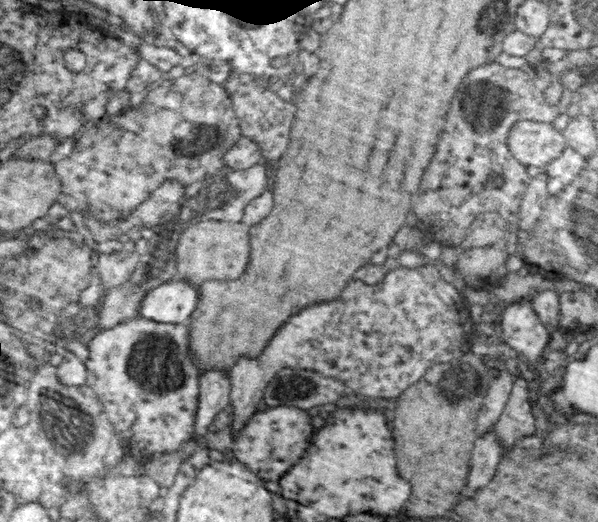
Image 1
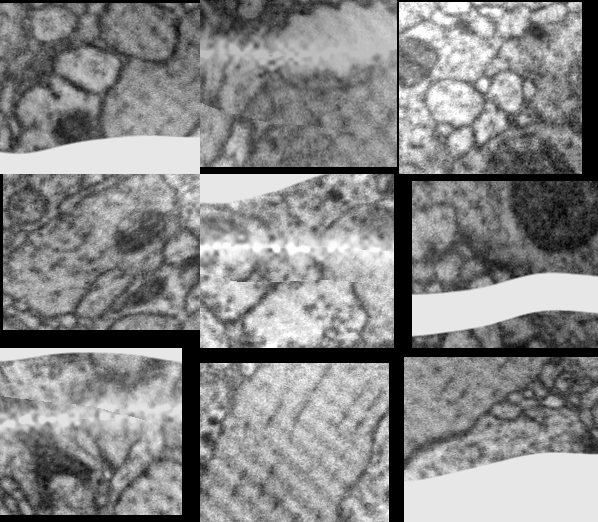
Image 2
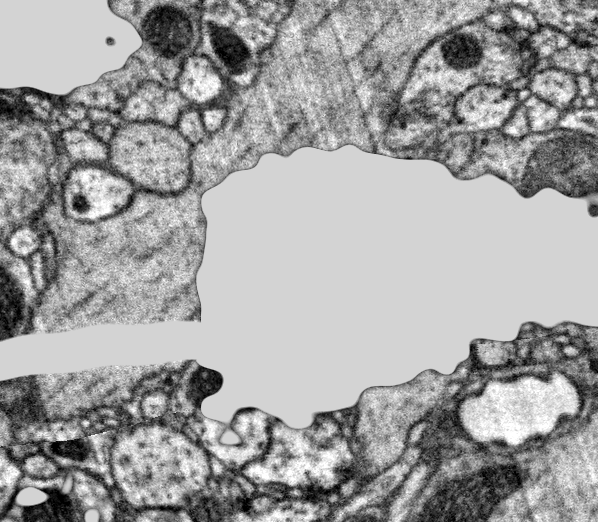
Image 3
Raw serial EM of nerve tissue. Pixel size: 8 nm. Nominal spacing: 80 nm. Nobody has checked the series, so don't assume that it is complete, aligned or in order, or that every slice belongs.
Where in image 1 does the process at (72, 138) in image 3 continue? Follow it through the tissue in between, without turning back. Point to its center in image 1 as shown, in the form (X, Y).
(115, 269)

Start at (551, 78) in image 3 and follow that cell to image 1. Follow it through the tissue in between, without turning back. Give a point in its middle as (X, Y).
(580, 134)

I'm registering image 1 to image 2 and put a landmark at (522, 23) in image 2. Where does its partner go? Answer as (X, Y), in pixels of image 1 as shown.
(591, 64)

